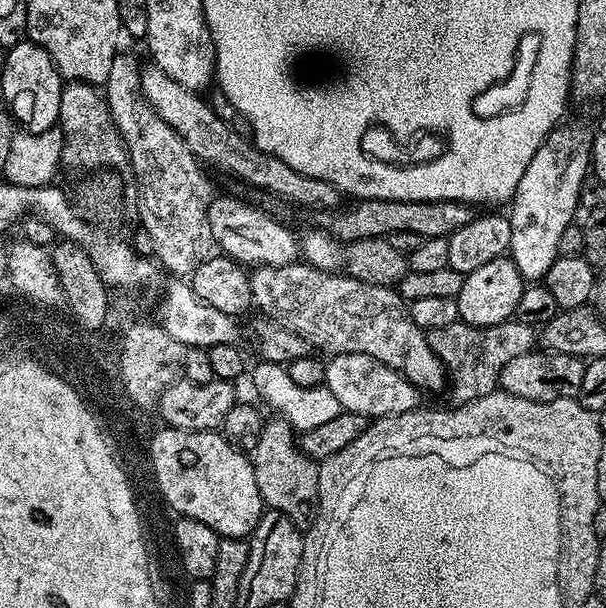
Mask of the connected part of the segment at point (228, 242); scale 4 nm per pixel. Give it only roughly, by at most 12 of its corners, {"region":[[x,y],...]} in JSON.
{"region":[[216,196],[209,228],[226,257],[288,266],[296,235],[239,198]]}

